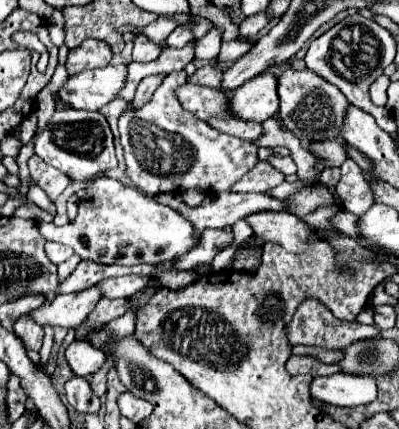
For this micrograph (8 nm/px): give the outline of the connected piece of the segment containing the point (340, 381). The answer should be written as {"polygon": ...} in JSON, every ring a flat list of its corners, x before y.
{"polygon":[[333,374,315,378,311,384,311,396,333,406,359,406,371,404,377,398,375,376,357,374]]}

